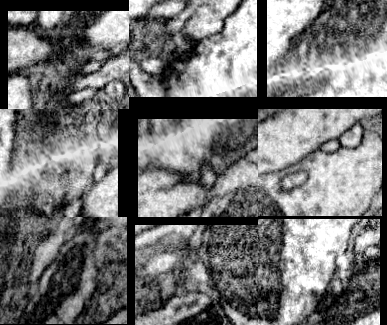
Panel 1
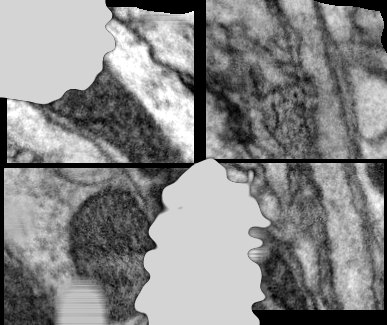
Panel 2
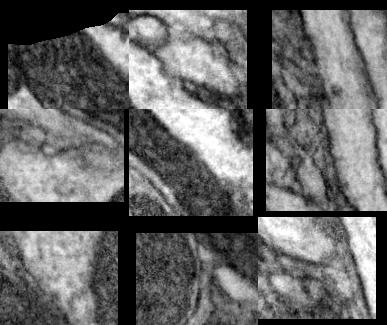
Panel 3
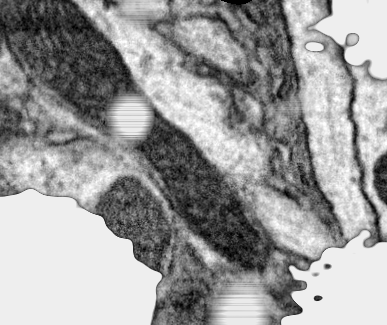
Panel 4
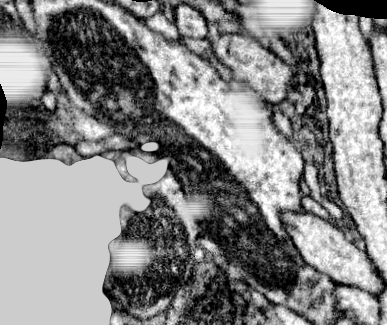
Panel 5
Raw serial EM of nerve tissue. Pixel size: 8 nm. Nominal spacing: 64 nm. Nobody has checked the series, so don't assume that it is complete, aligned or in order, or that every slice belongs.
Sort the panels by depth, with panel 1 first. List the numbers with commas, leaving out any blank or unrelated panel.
1, 2, 3, 4, 5

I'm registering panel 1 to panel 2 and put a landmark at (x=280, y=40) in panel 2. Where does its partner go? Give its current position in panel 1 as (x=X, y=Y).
(x=110, y=34)

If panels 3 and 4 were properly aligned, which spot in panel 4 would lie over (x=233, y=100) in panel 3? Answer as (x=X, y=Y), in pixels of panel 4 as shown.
(x=232, y=76)

